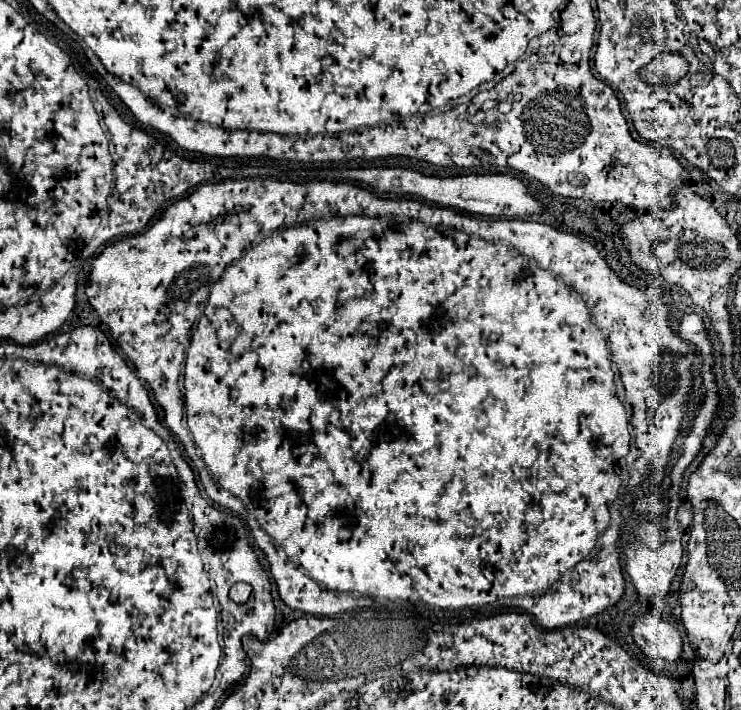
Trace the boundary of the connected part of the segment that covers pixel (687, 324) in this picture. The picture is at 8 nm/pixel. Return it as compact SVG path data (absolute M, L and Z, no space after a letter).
M685 314L677 326L677 336L699 348L701 354L711 354L711 344L705 334L705 326L697 314Z

